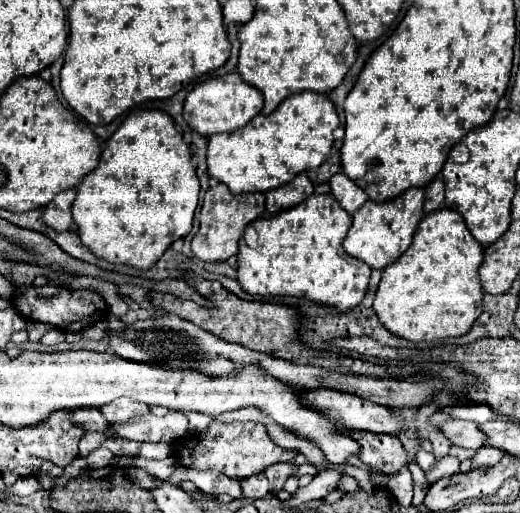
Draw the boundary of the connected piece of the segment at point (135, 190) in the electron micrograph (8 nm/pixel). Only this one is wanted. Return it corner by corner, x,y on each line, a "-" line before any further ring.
134,110
108,138
96,170
86,174
76,186
72,216
74,224
78,226
82,244
92,254
112,264
126,264
132,268
148,270
162,258
174,240
184,238
192,230
198,192
200,184
192,166
190,148
178,134
174,120
162,110

